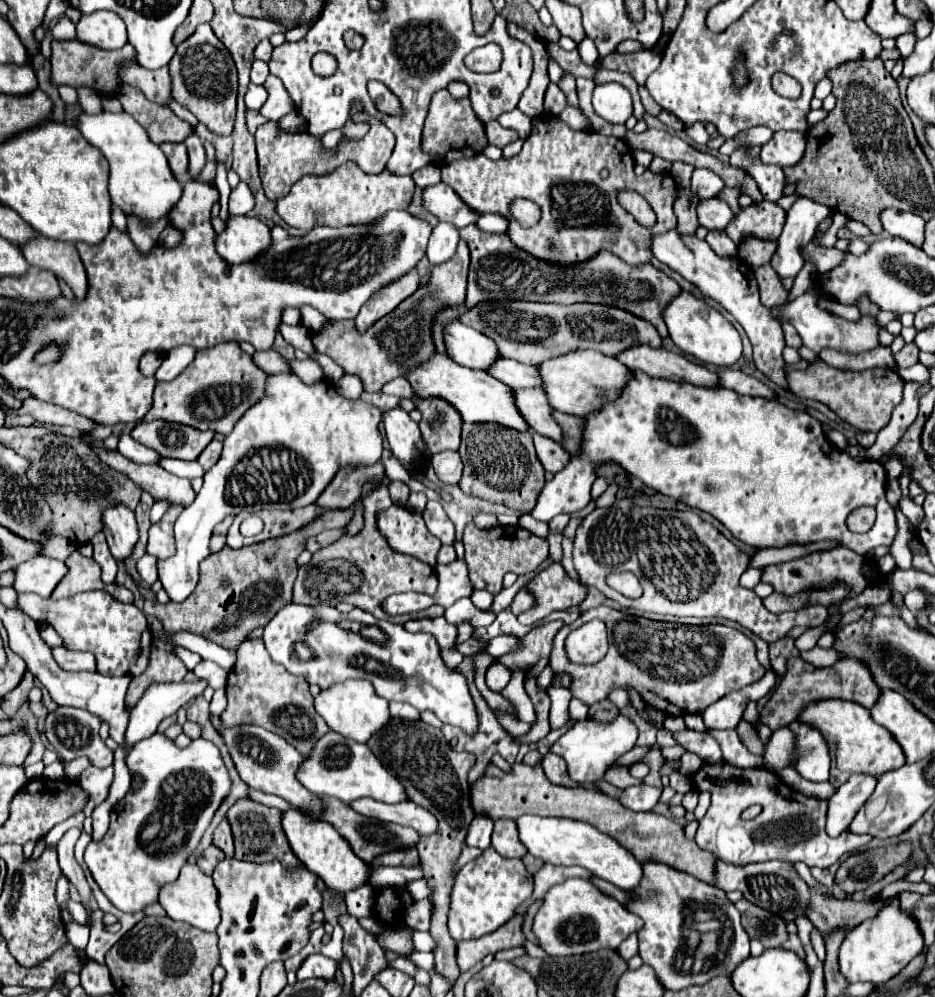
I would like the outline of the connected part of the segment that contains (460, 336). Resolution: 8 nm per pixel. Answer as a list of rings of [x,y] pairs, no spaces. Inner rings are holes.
[[[459,321],[445,329],[445,343],[449,357],[469,369],[489,371],[499,359],[499,349],[493,339]]]

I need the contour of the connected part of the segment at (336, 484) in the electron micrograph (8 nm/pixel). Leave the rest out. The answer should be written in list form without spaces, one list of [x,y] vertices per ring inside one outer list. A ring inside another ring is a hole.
[[[375,463],[371,467],[355,469],[355,467],[345,467],[335,475],[335,479],[329,483],[329,487],[323,491],[323,495],[315,501],[317,507],[325,509],[347,509],[351,503],[357,501],[361,485],[367,479],[379,479],[383,477],[385,467],[381,463]]]

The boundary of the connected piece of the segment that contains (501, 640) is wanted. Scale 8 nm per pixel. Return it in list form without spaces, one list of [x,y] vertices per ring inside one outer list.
[[[499,635],[487,641],[485,645],[485,653],[489,653],[491,657],[499,657],[503,653],[509,653],[511,649],[519,647],[519,639],[516,636]]]

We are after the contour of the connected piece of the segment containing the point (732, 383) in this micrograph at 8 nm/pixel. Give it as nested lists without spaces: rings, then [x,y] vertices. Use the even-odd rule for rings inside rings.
[[[723,369],[719,373],[719,379],[721,379],[721,387],[733,389],[739,395],[753,395],[753,397],[765,397],[765,399],[775,399],[777,397],[767,385],[763,385],[755,377],[749,377],[745,373],[741,373],[741,371]]]

